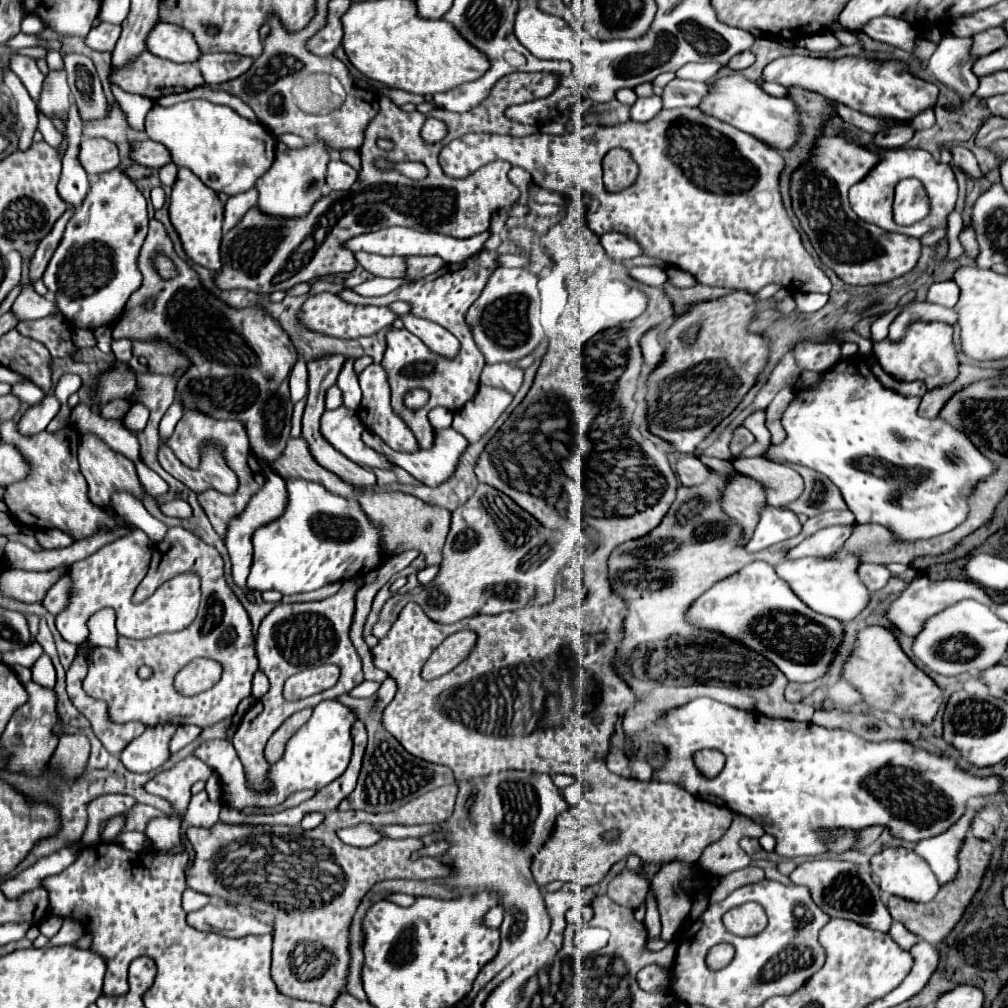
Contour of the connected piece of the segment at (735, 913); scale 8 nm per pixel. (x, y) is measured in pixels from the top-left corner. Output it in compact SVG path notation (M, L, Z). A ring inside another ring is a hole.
M756 902L740 904L726 912L726 930L738 936L760 934L766 928L766 924L768 924L766 912Z

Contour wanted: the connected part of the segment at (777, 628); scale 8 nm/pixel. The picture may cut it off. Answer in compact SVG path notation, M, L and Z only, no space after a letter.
M752 562L746 568L742 568L738 574L716 582L712 586L712 590L702 594L690 606L688 618L696 626L722 632L728 638L738 640L740 644L744 644L756 652L762 652L768 660L772 660L786 674L788 680L794 680L794 682L812 682L812 680L824 676L844 640L844 624L842 622L838 622L836 618L828 618L818 612L812 612L812 608L808 608L794 594L794 590L788 586L788 582L778 578L774 568L764 562Z

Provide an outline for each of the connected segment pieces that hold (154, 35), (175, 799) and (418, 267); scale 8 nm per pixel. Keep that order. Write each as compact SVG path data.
M160 22L148 36L148 50L160 58L172 62L196 62L202 52L194 36L182 26Z
M194 756L178 762L170 770L158 772L145 786L154 795L168 798L170 804L176 804L178 812L187 810L191 800L191 786L197 781L208 780L212 768Z
M414 256L408 258L408 276L410 278L424 278L432 272L436 272L445 265L441 258L430 258L430 256Z

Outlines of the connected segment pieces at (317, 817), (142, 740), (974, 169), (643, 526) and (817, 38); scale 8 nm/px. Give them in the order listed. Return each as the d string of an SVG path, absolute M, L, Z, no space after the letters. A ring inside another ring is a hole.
M311 812L302 819L301 827L303 830L316 828L325 819L325 815L318 812Z
M160 724L160 726L146 728L146 732L138 736L136 740L132 740L120 754L124 766L140 774L160 768L170 758L168 742L174 732L176 732L176 726L172 724Z
M952 147L950 149L952 154L952 162L954 166L962 168L967 171L969 175L975 178L982 191L986 190L990 186L990 182L985 175L980 171L978 163L973 153L965 147Z
M666 482L664 494L654 506L638 510L630 516L612 514L612 518L592 518L592 526L602 534L602 544L592 554L592 582L588 582L588 602L582 602L582 610L580 604L572 606L572 610L556 610L556 604L546 604L496 616L472 616L446 626L432 622L416 602L408 602L390 628L388 636L382 638L376 648L372 648L374 664L386 670L388 676L396 678L398 682L398 694L388 706L392 710L384 708L382 712L382 726L412 756L450 766L458 780L488 776L500 770L528 770L550 776L570 774L582 786L584 798L578 806L569 805L568 810L556 816L552 838L534 856L532 874L538 886L546 886L554 880L576 882L584 888L596 885L606 878L606 874L607 877L618 875L626 867L627 860L624 858L630 854L636 854L644 864L668 864L676 860L693 864L698 862L702 850L722 838L732 824L732 810L704 802L676 784L633 778L629 778L629 784L624 784L623 780L622 784L614 784L614 774L606 768L606 752L610 748L614 726L620 716L638 704L638 696L616 674L616 670L612 670L612 658L624 640L622 624L628 606L624 598L620 598L620 594L612 592L608 586L608 556L622 542L650 534L672 506L676 490L678 482ZM460 630L478 634L468 658L448 674L442 674L434 680L424 680L420 670L430 654L440 646L440 642ZM612 828L620 830L622 834L616 842L606 842L602 834Z
M820 32L820 34L814 34L814 36L808 36L804 38L804 46L812 52L832 52L836 48L840 48L840 40L832 36L832 32ZM832 38L832 40L828 40Z

